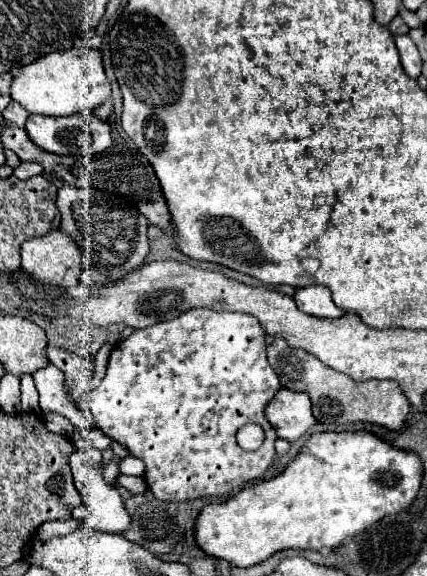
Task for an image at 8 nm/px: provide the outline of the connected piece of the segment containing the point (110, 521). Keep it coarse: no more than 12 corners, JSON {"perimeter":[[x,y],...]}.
{"perimeter":[[101,451],[69,457],[88,515],[83,523],[123,533],[131,517],[101,473]]}

